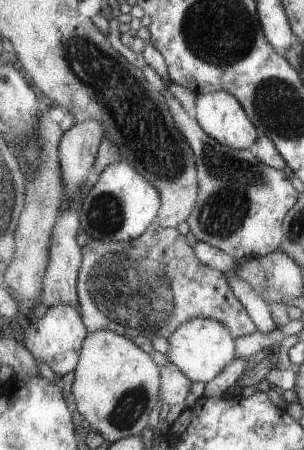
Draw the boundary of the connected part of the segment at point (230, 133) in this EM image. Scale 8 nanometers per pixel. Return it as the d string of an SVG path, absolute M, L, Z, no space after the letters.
M228 91L196 95L195 119L217 143L249 150L258 141L258 130L246 108Z

